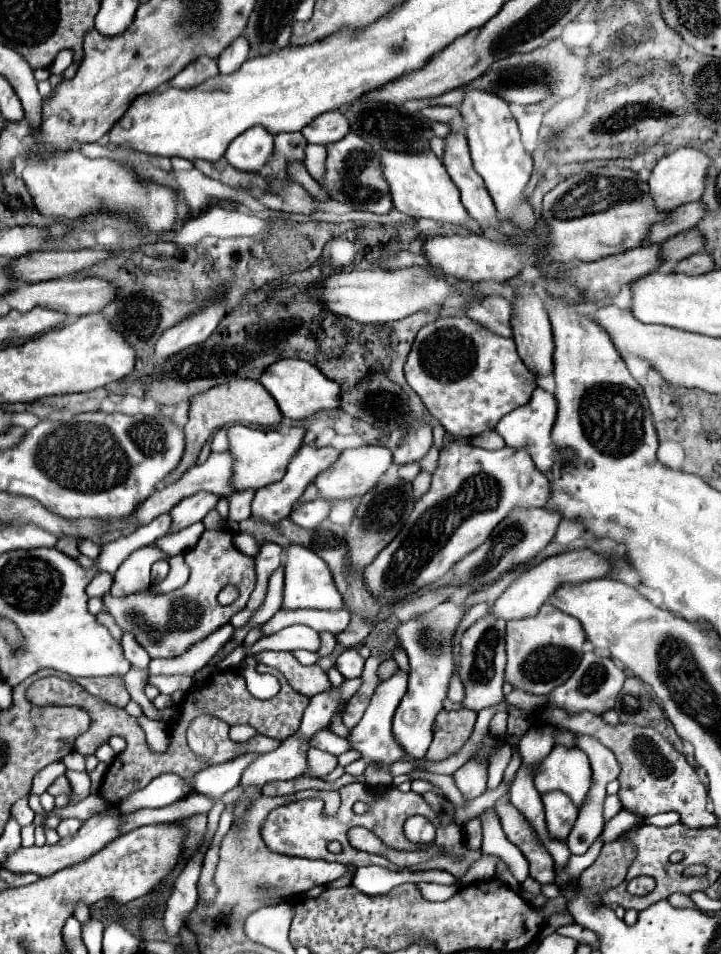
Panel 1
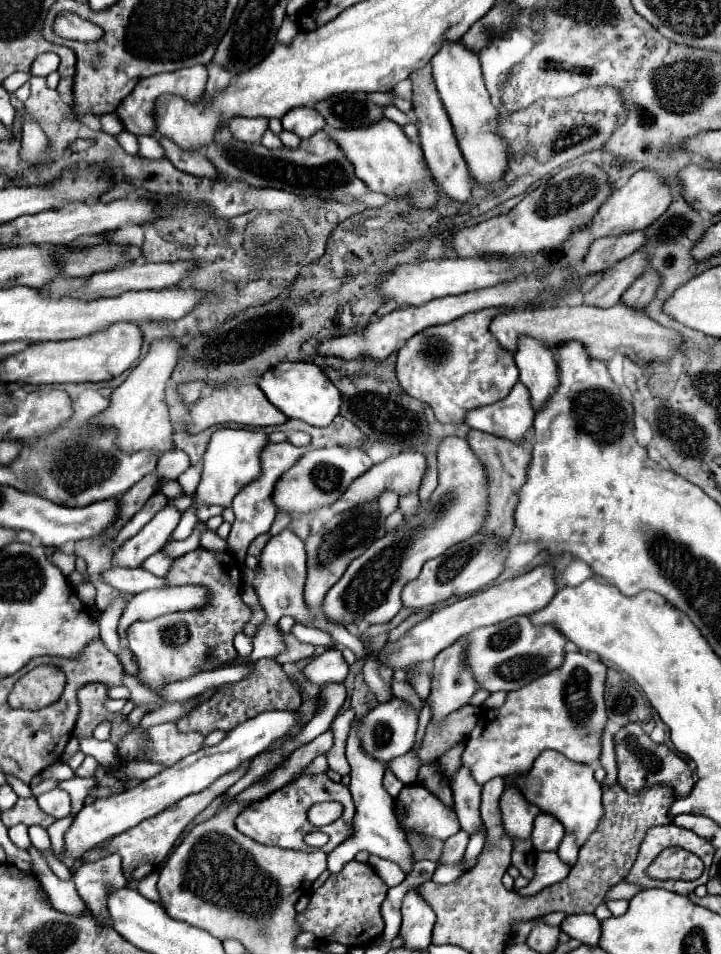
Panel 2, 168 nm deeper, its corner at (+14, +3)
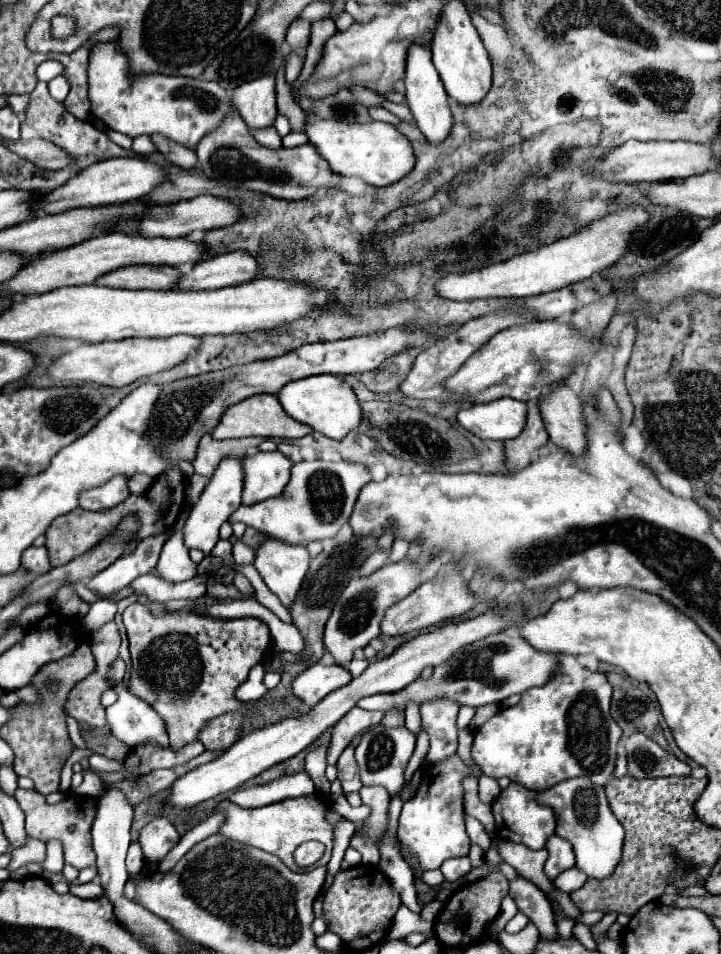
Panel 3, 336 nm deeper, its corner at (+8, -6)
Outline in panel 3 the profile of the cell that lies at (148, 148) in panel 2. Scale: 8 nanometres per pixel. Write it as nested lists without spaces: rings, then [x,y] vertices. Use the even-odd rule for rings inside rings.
[[[140,135],[140,137],[136,137],[134,139],[134,147],[132,147],[140,157],[148,157],[148,155],[152,155],[154,153],[154,143],[152,143],[152,139],[150,137],[144,137],[144,135]]]

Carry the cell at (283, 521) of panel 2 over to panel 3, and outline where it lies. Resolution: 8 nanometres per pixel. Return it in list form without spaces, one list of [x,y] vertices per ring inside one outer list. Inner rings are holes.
[[[236,543],[234,545],[234,561],[238,565],[252,565],[256,557],[256,549],[244,545],[244,543]]]

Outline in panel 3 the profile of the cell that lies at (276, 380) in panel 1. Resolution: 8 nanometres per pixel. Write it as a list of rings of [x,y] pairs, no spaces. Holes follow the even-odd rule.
[[[314,375],[314,377],[290,381],[288,385],[284,385],[278,391],[278,401],[292,419],[312,427],[314,431],[318,431],[330,439],[342,439],[346,433],[350,433],[354,427],[358,427],[360,417],[362,417],[360,403],[358,403],[352,387],[336,375]]]

